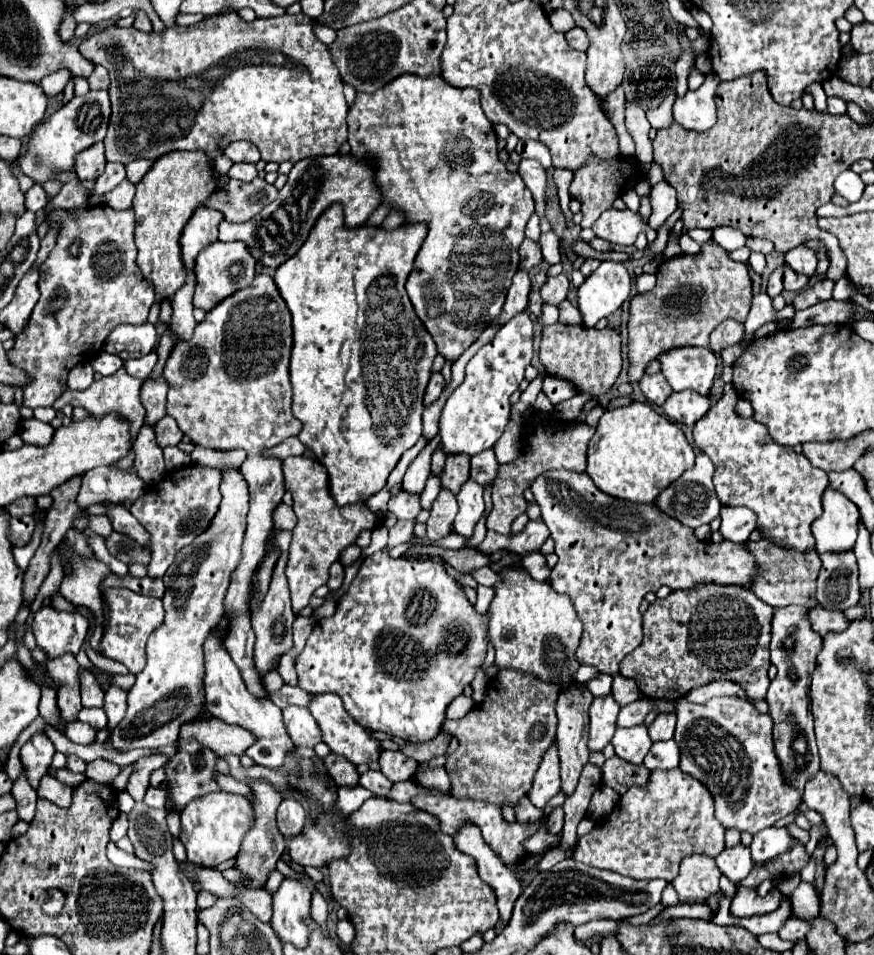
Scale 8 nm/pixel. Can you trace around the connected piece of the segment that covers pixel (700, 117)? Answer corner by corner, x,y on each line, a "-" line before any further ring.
715,73
705,75
705,83
697,91
687,91
673,103
673,119
687,131
707,131
715,125
715,89
719,85

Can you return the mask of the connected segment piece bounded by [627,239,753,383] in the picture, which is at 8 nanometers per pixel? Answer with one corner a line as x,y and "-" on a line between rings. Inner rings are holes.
713,239
701,243
701,251
695,253
695,255
685,255
683,253
683,255
677,255
677,257
671,257
671,259
663,261
659,271
657,271
657,291
635,295
631,299
631,305
629,305
629,323
627,323
627,331
629,331
629,343
627,343
629,383
637,383
643,377
643,371
645,371
647,363
663,351
669,351
673,347
683,347
683,345
709,347
709,335
723,319
733,317
737,321
745,321
745,317
749,313
749,307
751,307
751,299
753,299
753,285
751,285
747,263
733,261
727,255
727,251
723,251
-
681,285
691,287
691,303
677,305
673,301
675,297
681,295
681,293
675,293
675,291
679,291

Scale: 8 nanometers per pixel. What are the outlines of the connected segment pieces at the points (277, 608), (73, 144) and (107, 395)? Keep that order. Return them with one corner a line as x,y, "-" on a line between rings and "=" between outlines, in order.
279,533
279,537
275,537
275,545
279,545
279,549
283,549
283,553
279,553
279,561
275,563
271,585
267,589
267,597
263,597
263,601
259,601
259,609
255,609
255,613
251,613
251,625
253,625
253,631
257,635
257,641
255,641
255,665
257,665
261,675
271,671
271,663
293,647
291,625
295,621
295,615
291,611
289,585
287,585
287,577
285,577
289,543
291,543
291,533
=
89,91
83,97
73,97
65,107
55,111
47,121
43,121
33,131
27,155
23,159
17,159
21,171
33,177
35,183
45,183
53,177
53,171
73,169
75,153
105,139
109,117
111,117
111,101
107,91
=
121,367
115,375
109,375
109,377
103,377
99,381
93,381
91,387
83,389
83,391
71,391
67,389
63,393
63,397
59,397
59,401
53,403
53,407
59,411
63,405
73,405
73,407
83,407
89,411
91,417
105,417
109,413
115,413
119,417
123,417
125,421
129,421
129,429
131,429
131,439
135,439
135,429
139,429
143,423
145,423
145,409
139,401
139,389
141,389
141,383
139,379
127,375
127,371

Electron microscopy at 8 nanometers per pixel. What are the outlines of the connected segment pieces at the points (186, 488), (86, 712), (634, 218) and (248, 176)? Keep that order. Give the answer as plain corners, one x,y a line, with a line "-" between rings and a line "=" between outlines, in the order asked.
189,465
179,471
173,471
173,475
165,475
163,481
157,483
157,487
151,487
145,495
133,501
129,509
131,515
151,535
153,559
147,567
151,577
163,577
163,573
173,563
175,553
185,545
189,545
195,539
195,535
207,529
207,525
211,523
213,515
219,509
219,501
221,501
219,485
221,485
221,473
217,469
=
83,708
80,711
79,719
97,730
103,729
108,722
103,708
=
607,209
591,229
595,231
597,237
625,247
633,245
641,231
646,233
649,243
652,243
657,236
656,231
641,219
639,213
633,213
629,209
623,209
623,211
=
235,163
229,173
229,179
239,179
239,181
253,181
257,177
257,169
253,163

